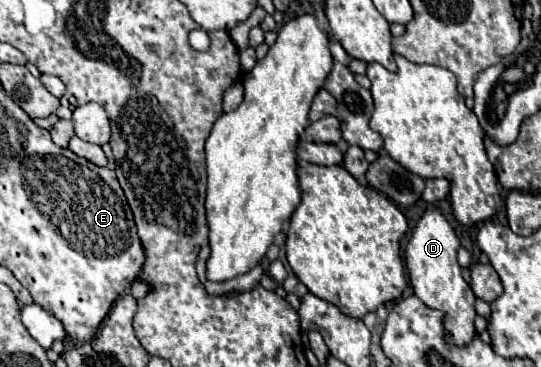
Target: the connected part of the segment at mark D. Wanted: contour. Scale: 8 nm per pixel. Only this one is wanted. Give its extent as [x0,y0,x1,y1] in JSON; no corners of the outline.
[406,209,476,347]

